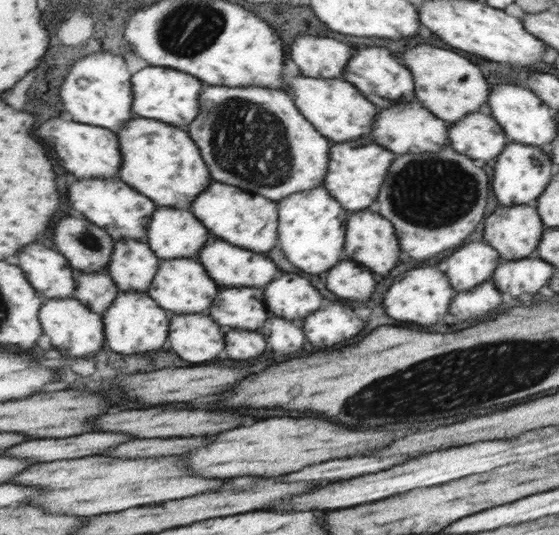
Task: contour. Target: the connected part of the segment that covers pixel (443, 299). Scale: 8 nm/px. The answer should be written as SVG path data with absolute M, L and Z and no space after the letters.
M418 267L418 269L404 269L402 279L394 283L383 298L386 313L402 323L418 323L418 325L434 325L448 317L448 307L454 301L456 291L451 286L451 280L446 273L434 267Z

